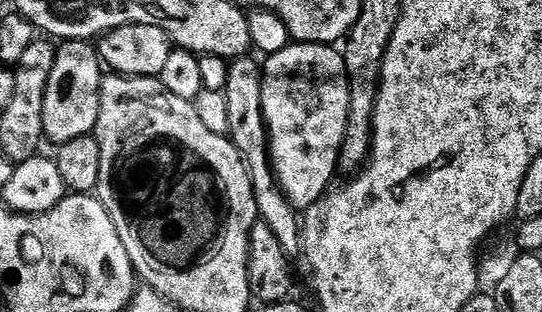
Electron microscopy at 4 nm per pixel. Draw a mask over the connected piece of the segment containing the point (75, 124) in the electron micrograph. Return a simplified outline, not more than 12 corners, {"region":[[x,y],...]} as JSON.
{"region":[[65,41],[43,101],[53,145],[93,135],[103,64]]}

